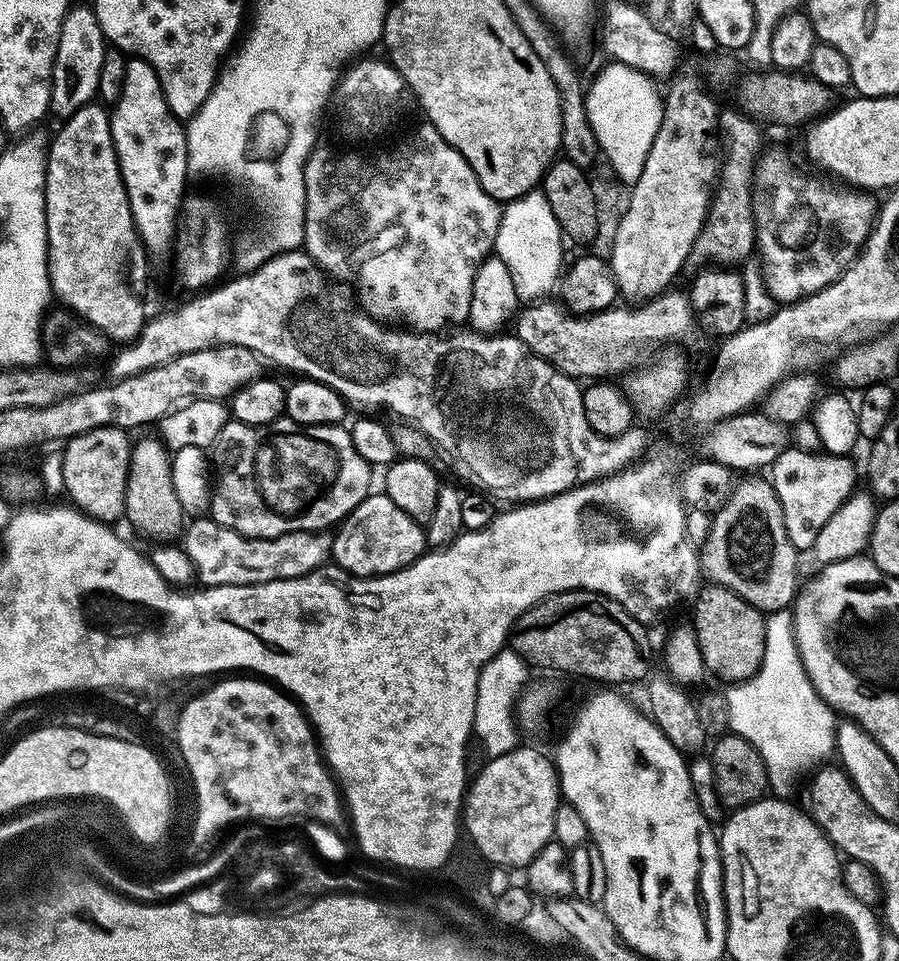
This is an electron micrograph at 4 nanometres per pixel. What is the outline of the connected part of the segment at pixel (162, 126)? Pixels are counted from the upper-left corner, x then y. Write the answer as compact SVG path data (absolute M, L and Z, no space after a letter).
M129 59L126 66L126 82L122 82L122 94L116 104L111 105L112 141L120 163L122 182L130 202L132 217L145 249L149 253L164 252L173 247L176 222L180 218L180 205L184 203L190 173L188 170L188 133L185 125L172 113L162 94L158 74L154 66L144 60Z

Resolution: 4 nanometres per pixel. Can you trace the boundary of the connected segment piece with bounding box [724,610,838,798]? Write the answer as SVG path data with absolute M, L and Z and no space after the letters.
M785 610L782 612L773 612L764 621L766 626L766 650L764 651L764 657L762 658L762 666L756 671L748 680L742 680L731 685L732 689L727 689L724 692L725 700L729 704L729 726L735 735L746 738L746 742L750 742L750 746L754 746L754 750L758 750L758 754L762 758L762 762L766 766L768 771L768 783L771 791L775 793L777 797L784 798L789 794L788 791L792 788L792 782L796 778L796 772L802 772L806 768L807 770L813 769L815 766L820 766L825 763L824 760L829 755L830 757L836 750L836 726L838 723L837 713L833 712L829 708L828 703L821 698L820 695L814 690L814 686L810 682L810 678L806 674L806 670L802 664L802 658L799 654L799 648L796 645L796 630L793 624L793 613Z

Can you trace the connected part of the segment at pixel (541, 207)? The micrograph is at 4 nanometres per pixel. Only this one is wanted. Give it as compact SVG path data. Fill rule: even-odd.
M542 190L530 191L503 205L494 252L510 270L511 281L521 301L539 301L547 297L544 295L555 284L557 287L566 264L564 244L566 240L558 226L558 218L554 218L554 210L550 210L550 202L546 202Z

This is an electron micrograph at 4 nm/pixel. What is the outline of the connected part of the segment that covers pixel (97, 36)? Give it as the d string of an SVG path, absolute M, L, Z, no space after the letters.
M73 3L68 9L68 13L64 16L64 21L62 22L62 30L60 31L60 37L58 38L58 50L56 51L56 57L54 58L54 66L52 67L52 93L50 94L50 112L54 117L57 116L57 121L63 122L69 120L71 116L78 110L82 110L87 106L87 104L93 103L97 99L96 91L98 90L98 78L102 71L102 58L104 57L106 51L106 41L102 30L98 26L98 18L96 17L95 7L89 6L88 8L84 4Z

